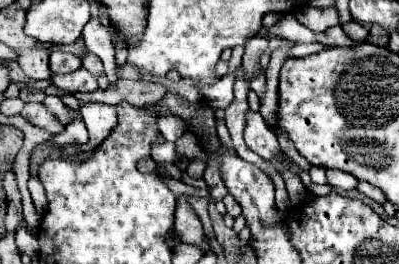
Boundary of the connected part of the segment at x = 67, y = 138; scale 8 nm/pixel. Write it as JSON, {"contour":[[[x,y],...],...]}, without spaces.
{"contour":[[[73,120],[65,132],[61,132],[59,136],[54,136],[53,140],[48,140],[42,144],[87,144],[89,140],[89,134],[87,134],[87,128],[85,128],[85,122],[83,120]]]}

